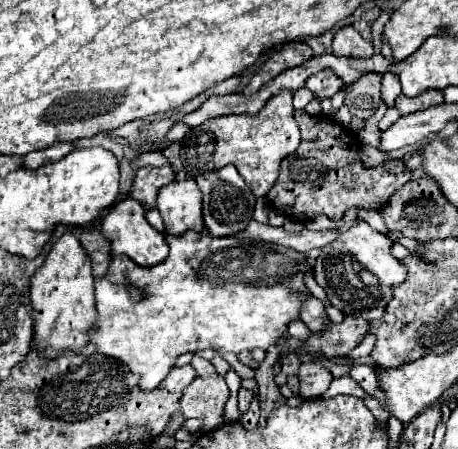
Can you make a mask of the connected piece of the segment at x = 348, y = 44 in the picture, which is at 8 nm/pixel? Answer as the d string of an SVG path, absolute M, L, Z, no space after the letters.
M344 26L336 32L332 42L334 54L338 56L356 56L356 58L370 58L374 54L372 44L366 42L352 26Z

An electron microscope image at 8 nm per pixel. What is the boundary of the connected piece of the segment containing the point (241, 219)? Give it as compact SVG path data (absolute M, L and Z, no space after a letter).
M228 164L220 170L198 174L196 182L198 182L198 188L204 196L204 208L202 208L202 212L204 212L204 232L218 238L218 236L236 234L236 232L246 228L246 222L252 218L256 198L254 198L254 194L250 192L244 178L238 174L238 170L234 166Z

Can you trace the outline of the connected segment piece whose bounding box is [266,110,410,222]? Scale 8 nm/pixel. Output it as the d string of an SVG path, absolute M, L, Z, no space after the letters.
M296 110L294 116L302 130L302 144L298 152L282 160L280 176L266 194L270 204L284 216L296 222L308 222L320 214L326 214L330 220L338 222L352 206L366 210L380 208L380 204L390 200L394 190L410 180L410 172L404 168L402 160L392 160L390 166L386 162L376 168L364 168L356 136L336 120L310 116L306 110Z

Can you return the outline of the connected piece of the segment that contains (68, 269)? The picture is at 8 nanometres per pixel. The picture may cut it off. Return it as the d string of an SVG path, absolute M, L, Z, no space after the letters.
M64 232L52 246L44 264L34 272L30 286L34 306L34 346L48 358L62 350L78 350L86 344L86 330L94 324L94 276L90 258L72 232Z

